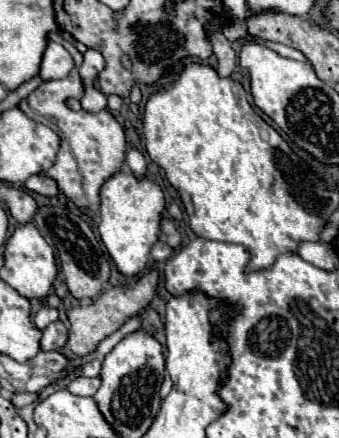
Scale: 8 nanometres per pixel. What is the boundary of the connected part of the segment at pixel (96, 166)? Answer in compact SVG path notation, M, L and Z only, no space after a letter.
M58 32L50 34L50 38L52 38L54 42L58 42L58 44L62 44L62 46L72 54L76 66L74 66L74 70L72 70L66 78L62 78L62 80L58 80L58 82L42 82L42 86L40 86L38 90L34 90L26 100L20 102L20 108L22 108L24 112L28 112L28 114L32 112L30 108L34 108L34 110L40 112L42 116L50 118L50 120L60 128L60 132L68 138L70 148L72 148L72 154L74 154L74 160L76 160L76 164L78 164L78 174L74 174L74 176L56 176L56 162L54 162L54 166L48 168L48 170L44 170L42 176L48 176L48 178L56 180L58 192L64 194L68 200L72 200L72 202L78 206L78 210L80 210L82 214L88 214L90 218L94 218L96 212L98 212L98 206L100 206L100 198L98 198L100 186L102 186L114 172L118 172L118 170L124 166L124 160L126 160L124 130L122 130L122 126L116 122L116 118L114 118L108 110L98 112L98 114L90 114L90 112L84 112L84 110L74 112L74 110L70 110L70 108L66 106L66 100L68 100L68 98L78 98L78 100L80 100L80 98L84 96L84 82L82 82L80 72L78 72L80 66L82 66L84 56L82 56L72 44L68 44Z

